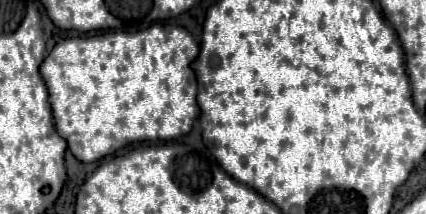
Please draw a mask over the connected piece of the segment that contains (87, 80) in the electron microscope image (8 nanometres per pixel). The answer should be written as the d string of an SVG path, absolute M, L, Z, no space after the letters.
M155 23L137 33L109 31L59 41L39 67L49 89L49 103L57 133L67 141L71 153L83 163L99 161L101 157L135 141L169 141L187 135L199 115L197 81L189 67L197 55L199 45L189 31L171 23Z

